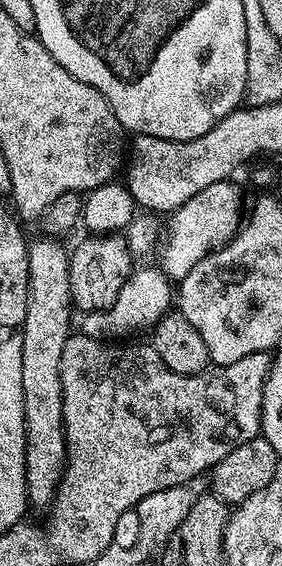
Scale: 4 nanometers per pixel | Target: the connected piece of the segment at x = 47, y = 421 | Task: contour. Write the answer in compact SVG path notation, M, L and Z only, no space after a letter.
M42 238L43 240L31 240L27 246L27 257L29 258L29 294L27 295L27 309L25 318L21 325L23 338L23 354L21 360L21 388L25 394L25 426L27 427L27 445L25 446L25 470L27 471L27 502L32 509L43 508L55 503L55 494L59 490L59 480L63 476L63 468L67 464L67 439L63 429L63 391L61 390L61 350L65 350L67 337L72 335L71 312L73 305L70 294L70 266L68 249L62 248L60 241L55 238Z

